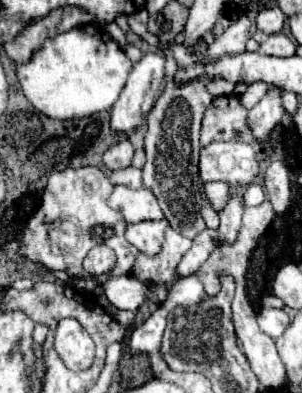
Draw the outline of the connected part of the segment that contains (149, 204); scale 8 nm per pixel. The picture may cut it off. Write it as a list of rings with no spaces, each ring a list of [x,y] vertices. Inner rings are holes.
[[[114,186],[110,198],[110,208],[122,212],[126,222],[142,222],[142,220],[162,220],[164,214],[154,198],[154,194],[146,188],[132,190],[128,186]]]

